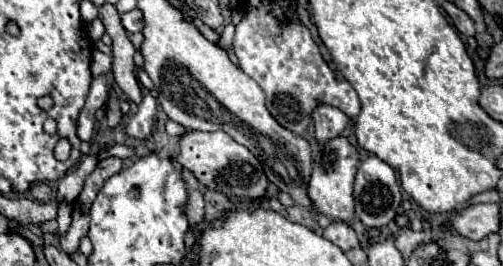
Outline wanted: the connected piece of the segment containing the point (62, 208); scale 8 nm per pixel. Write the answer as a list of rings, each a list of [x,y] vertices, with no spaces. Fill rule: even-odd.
[[[62,200],[60,204],[58,204],[58,231],[60,235],[64,235],[66,230],[68,230],[68,226],[70,226],[70,204],[66,202],[66,200]]]

